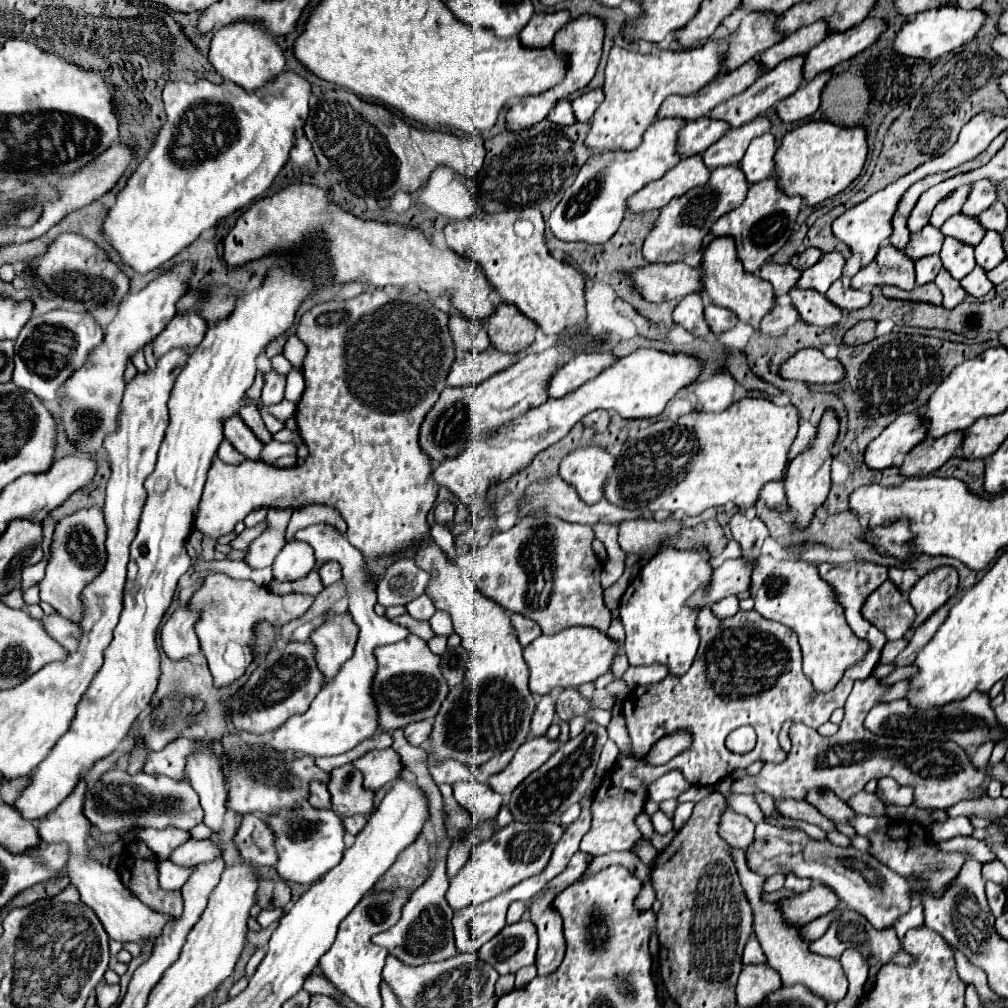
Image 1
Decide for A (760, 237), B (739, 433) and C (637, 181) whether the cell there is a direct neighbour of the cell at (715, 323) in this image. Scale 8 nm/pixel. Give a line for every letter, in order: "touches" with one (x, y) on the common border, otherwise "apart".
A: apart
B: apart
C: apart

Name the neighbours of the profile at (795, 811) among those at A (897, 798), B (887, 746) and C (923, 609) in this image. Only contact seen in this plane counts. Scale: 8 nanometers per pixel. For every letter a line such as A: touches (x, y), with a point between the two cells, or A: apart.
A: apart
B: touches (790, 798)
C: apart

